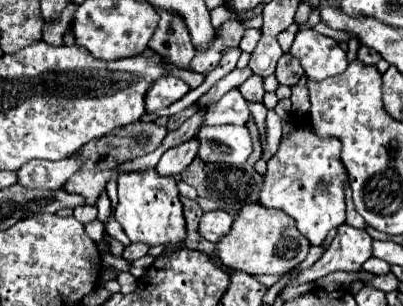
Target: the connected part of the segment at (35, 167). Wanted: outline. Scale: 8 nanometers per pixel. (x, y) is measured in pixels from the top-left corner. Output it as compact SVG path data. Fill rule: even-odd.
M67 157L67 159L59 159L59 161L29 161L27 165L23 165L17 175L19 175L19 183L31 189L61 189L65 185L65 181L79 171L83 165L83 161L79 157Z

